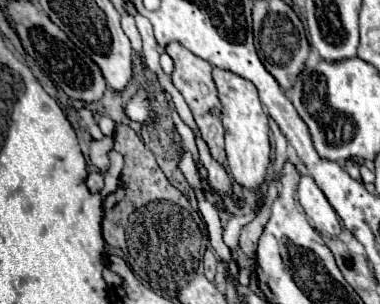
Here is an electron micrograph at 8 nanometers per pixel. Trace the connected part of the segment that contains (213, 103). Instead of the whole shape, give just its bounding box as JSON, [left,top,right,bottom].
[165,43,225,163]

